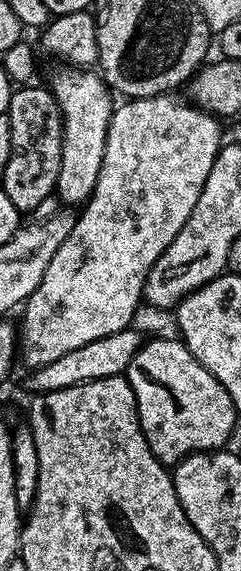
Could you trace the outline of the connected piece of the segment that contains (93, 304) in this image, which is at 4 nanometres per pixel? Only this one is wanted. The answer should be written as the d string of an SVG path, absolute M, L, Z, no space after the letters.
M164 94L131 98L112 111L97 186L82 205L80 212L83 213L75 216L75 225L65 242L57 246L57 254L53 254L45 278L41 278L37 290L33 290L21 308L23 325L20 323L17 328L18 347L22 363L24 360L28 369L57 362L61 354L69 354L69 350L77 350L77 346L132 327L131 319L143 300L149 270L153 270L157 258L161 258L169 242L177 238L189 214L193 214L193 206L197 206L197 198L201 198L201 190L205 190L205 178L209 178L209 170L213 170L224 137L219 129L220 121L210 112L186 99L174 100L173 97Z

